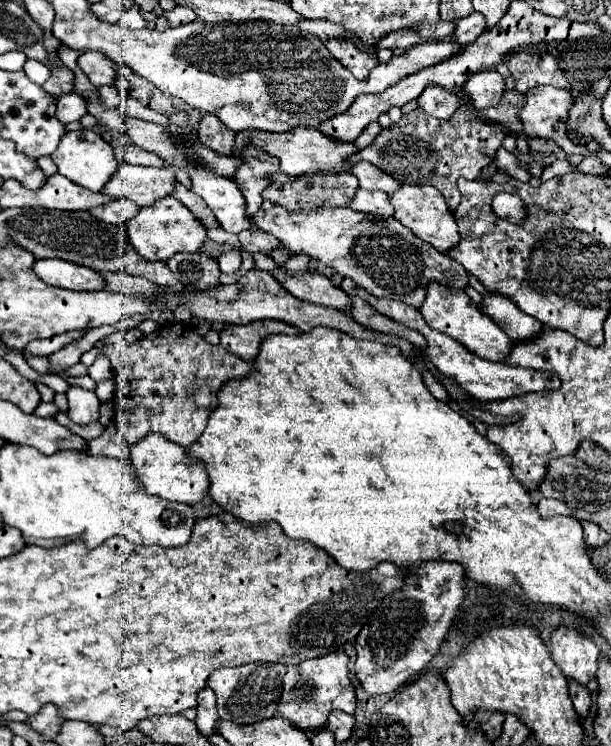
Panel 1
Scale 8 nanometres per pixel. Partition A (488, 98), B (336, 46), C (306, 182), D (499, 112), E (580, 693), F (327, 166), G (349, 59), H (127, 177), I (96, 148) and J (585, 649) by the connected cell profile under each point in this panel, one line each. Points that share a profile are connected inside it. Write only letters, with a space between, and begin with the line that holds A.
A
B G
C
D
E
F
H
I
J

